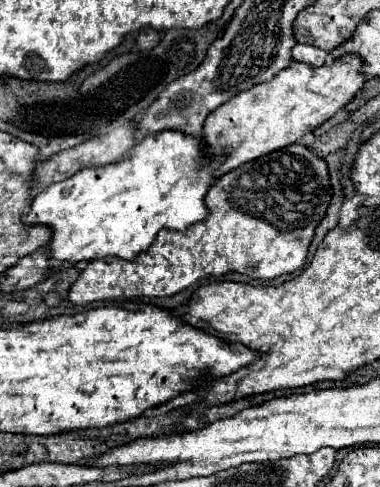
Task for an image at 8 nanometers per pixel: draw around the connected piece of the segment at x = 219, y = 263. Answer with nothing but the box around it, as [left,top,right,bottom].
[69,144,331,306]

